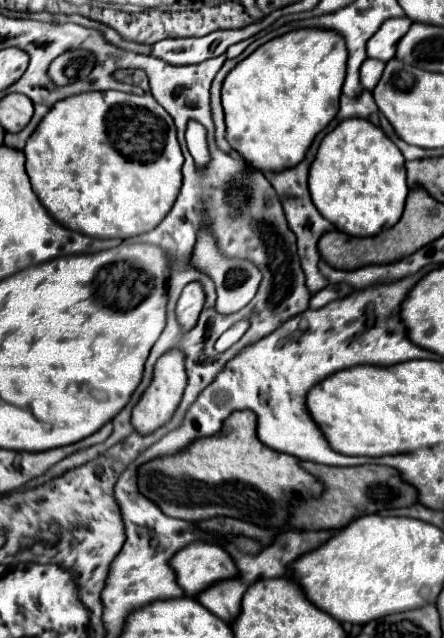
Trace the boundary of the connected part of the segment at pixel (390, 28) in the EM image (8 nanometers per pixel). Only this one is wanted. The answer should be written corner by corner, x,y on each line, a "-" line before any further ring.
407,16
385,20
381,24
381,28
373,34
373,38
367,42
367,56
377,58
381,62
391,60
395,56
397,40
401,40
401,36
405,36
409,26
411,26
411,20

